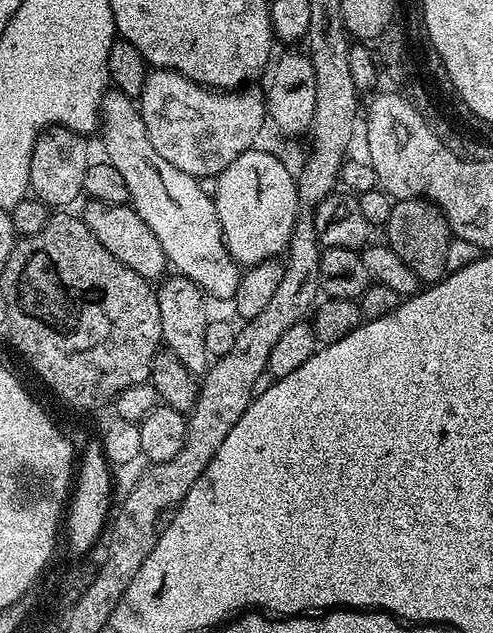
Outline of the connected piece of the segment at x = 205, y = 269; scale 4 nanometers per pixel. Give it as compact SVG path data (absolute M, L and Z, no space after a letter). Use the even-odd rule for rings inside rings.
M115 90L105 92L100 103L98 132L99 135L104 135L104 152L108 155L105 156L107 163L112 164L114 170L118 170L118 174L122 174L122 178L126 181L130 207L136 211L138 218L142 218L142 222L146 222L146 226L150 226L150 230L154 232L154 238L162 242L162 250L166 254L169 265L179 275L195 282L201 292L211 299L213 296L216 300L231 301L240 285L242 268L228 253L222 226L218 222L215 199L202 192L197 177L178 170L178 166L170 166L170 162L166 162L166 158L162 158L158 150L154 150L148 137L144 116L140 113L137 101L133 97Z

